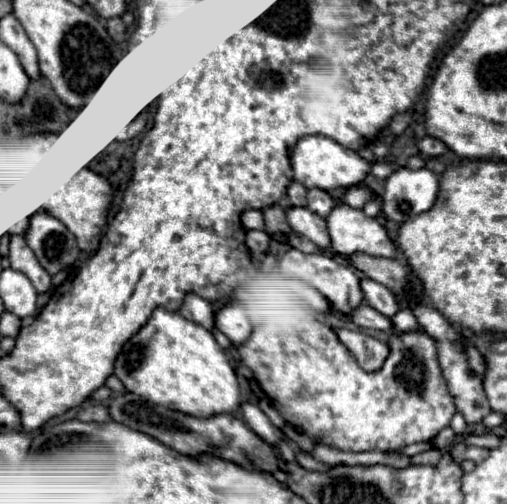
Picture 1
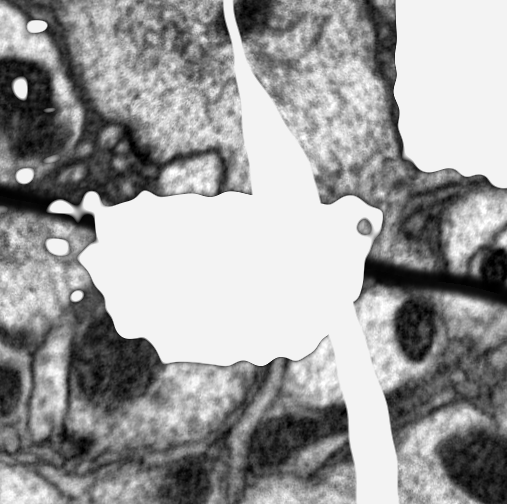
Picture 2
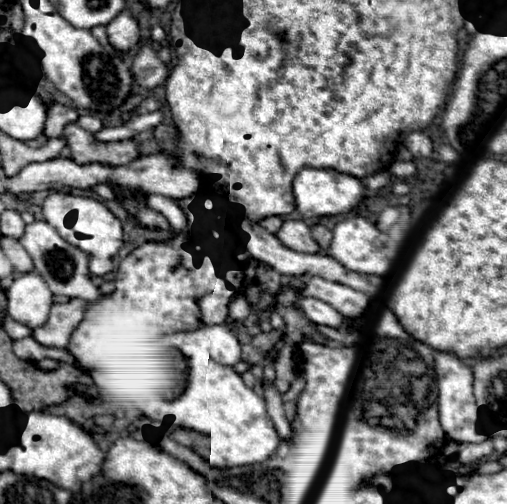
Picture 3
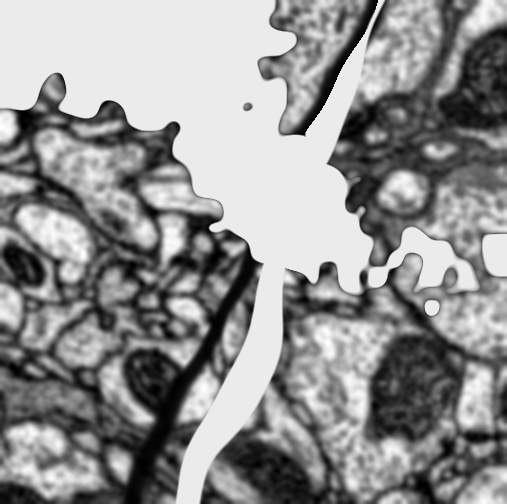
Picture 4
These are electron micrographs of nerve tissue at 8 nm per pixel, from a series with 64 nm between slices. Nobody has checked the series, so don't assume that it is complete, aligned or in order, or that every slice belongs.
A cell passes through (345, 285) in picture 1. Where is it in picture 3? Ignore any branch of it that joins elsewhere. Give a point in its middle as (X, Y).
(349, 304)

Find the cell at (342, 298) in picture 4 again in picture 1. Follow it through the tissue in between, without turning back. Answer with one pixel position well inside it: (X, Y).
(376, 296)

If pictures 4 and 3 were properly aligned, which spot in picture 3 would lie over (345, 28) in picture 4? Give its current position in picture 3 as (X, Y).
(359, 48)

